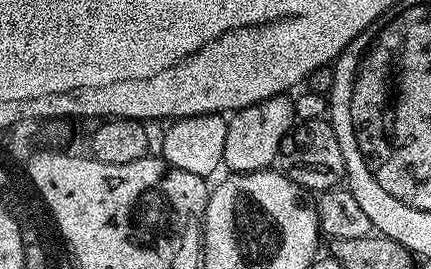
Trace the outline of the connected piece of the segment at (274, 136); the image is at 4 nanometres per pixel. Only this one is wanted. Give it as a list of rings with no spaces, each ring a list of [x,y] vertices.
[[[287,94],[276,95],[273,99],[267,99],[264,103],[255,103],[253,107],[247,107],[241,111],[235,112],[228,119],[228,128],[226,129],[226,149],[224,150],[223,166],[229,167],[229,172],[237,175],[245,175],[251,171],[269,170],[277,162],[282,141],[288,136],[297,122],[296,104]]]

